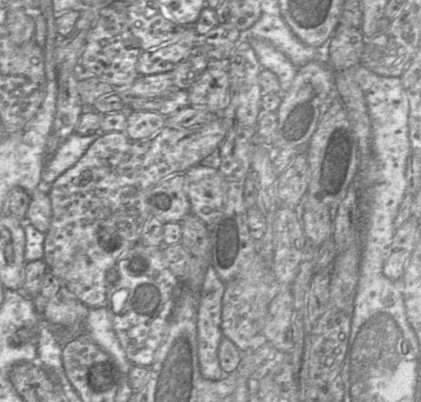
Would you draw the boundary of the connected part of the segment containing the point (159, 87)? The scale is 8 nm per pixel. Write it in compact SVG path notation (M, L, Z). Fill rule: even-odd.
M171 71L153 75L139 75L130 85L115 88L123 99L132 97L156 97L168 95L177 89Z

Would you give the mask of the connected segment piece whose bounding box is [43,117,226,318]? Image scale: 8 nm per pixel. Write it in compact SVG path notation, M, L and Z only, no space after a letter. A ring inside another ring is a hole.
M216 117L210 123L196 126L186 129L172 129L164 126L158 133L145 140L131 140L125 134L125 132L110 132L99 136L99 138L93 142L85 154L80 160L66 172L60 175L49 187L49 196L52 208L52 218L50 228L46 233L44 242L44 257L48 271L56 276L69 292L71 292L79 301L86 305L89 309L106 307L110 312L111 318L113 312L112 304L107 304L107 287L105 282L106 273L117 265L120 256L132 249L136 244L140 242L143 228L150 217L150 210L148 205L148 196L150 190L165 178L171 175L184 174L191 167L200 164L203 160L210 157L212 154L216 154L221 143L223 142L226 134L226 129L219 117ZM102 228L110 228L114 230L114 233L118 237L118 245L114 249L105 248L99 239L99 231Z

